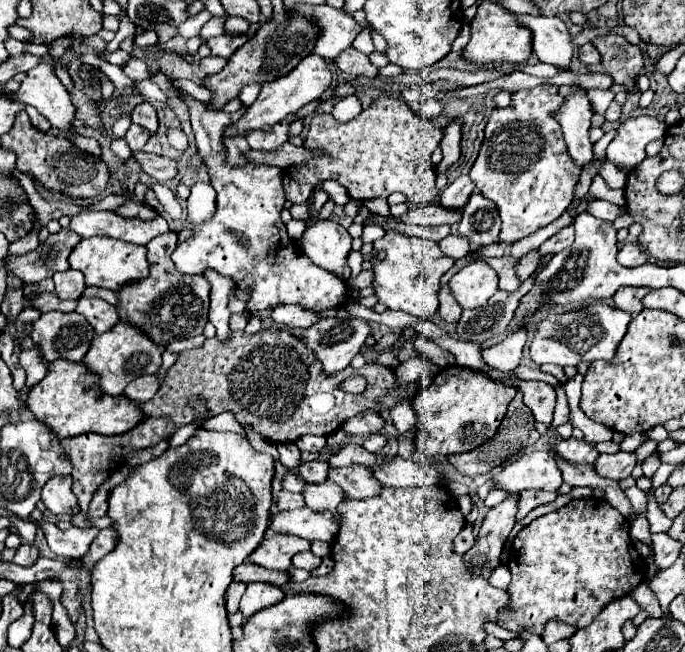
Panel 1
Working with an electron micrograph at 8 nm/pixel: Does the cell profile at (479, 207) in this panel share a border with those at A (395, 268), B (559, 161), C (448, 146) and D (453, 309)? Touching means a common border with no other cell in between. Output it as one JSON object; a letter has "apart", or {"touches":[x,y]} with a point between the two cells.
{"A":"apart","B":{"touches":[496,208]},"C":"apart","D":"apart"}

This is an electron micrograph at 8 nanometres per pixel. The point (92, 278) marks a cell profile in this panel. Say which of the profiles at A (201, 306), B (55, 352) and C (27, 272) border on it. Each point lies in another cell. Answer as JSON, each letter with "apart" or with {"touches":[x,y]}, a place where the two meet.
{"A":{"touches":[143,278]},"B":"apart","C":{"touches":[70,253]}}

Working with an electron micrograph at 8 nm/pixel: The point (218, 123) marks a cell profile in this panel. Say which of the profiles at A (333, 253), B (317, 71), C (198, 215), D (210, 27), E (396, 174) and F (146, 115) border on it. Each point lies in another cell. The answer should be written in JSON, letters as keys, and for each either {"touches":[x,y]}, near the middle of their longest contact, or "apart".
{"A":{"touches":[317,264]},"B":{"touches":[234,123]},"C":{"touches":[214,207]},"D":"apart","E":{"touches":[283,184]},"F":"apart"}

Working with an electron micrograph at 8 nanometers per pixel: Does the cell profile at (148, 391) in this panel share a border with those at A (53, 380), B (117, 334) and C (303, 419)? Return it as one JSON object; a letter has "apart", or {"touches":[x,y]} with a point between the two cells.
{"A":{"touches":[131,401]},"B":{"touches":[136,378]},"C":{"touches":[154,395]}}

